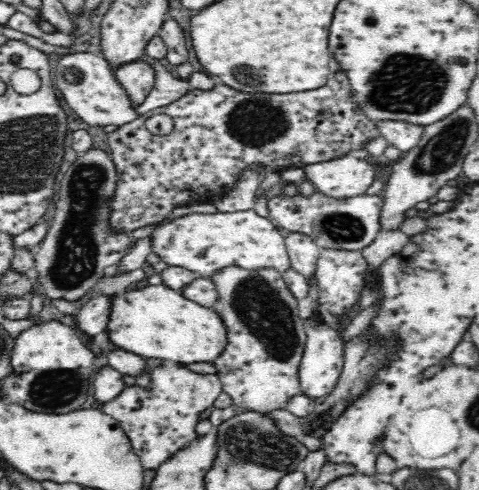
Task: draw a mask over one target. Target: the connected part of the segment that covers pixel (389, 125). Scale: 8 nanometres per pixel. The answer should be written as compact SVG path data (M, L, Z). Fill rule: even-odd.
M384 120L377 122L378 131L390 145L396 146L404 154L414 148L421 139L423 128L406 121Z

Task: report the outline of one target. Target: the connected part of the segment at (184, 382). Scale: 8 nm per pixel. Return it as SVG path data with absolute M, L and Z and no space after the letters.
M173 362L166 363L164 366L156 366L150 372L150 378L152 384L150 392L138 386L126 387L121 394L116 396L116 399L111 399L102 405L100 410L119 422L128 435L134 455L138 457L140 464L145 470L154 471L160 467L160 464L169 460L174 452L178 452L182 446L186 446L196 438L194 426L198 424L198 414L213 406L218 396L222 394L223 387L217 373L196 374Z

